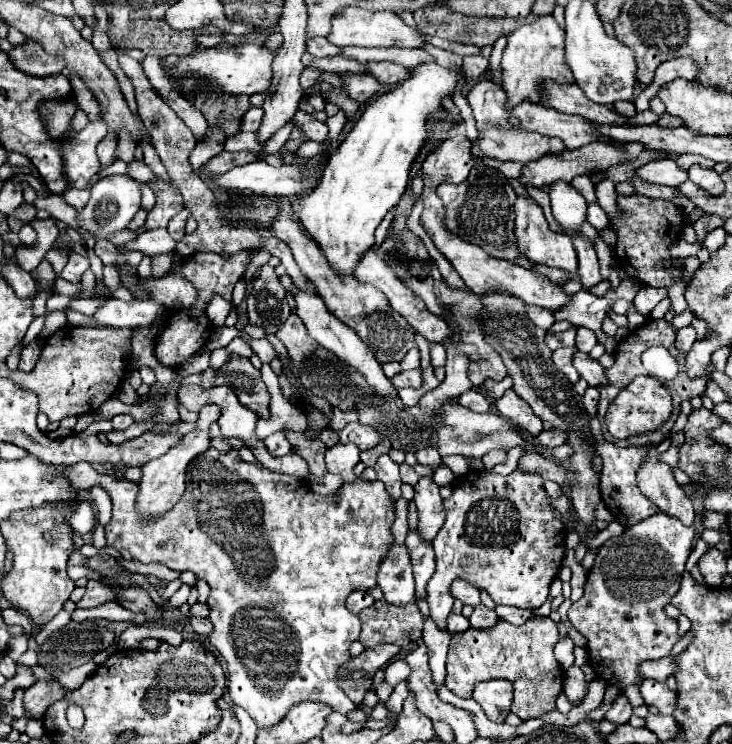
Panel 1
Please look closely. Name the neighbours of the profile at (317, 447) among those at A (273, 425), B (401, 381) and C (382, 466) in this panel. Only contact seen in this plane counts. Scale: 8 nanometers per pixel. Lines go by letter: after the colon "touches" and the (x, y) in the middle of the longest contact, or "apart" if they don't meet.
A: touches (296, 430)
B: apart
C: apart

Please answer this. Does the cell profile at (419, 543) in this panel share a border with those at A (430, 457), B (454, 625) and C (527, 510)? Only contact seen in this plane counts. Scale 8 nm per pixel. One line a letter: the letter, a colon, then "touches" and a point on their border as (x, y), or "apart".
A: apart
B: apart
C: touches (434, 570)

